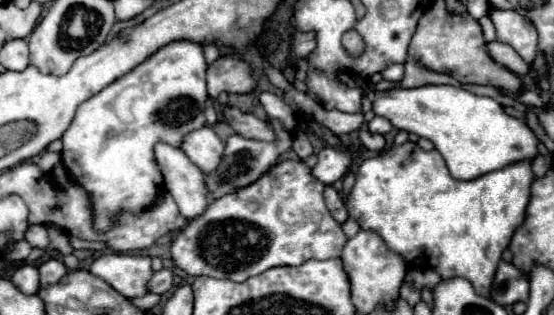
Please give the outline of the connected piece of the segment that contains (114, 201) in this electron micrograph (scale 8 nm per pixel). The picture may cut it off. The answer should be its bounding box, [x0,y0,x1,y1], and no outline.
[63,41,207,231]

